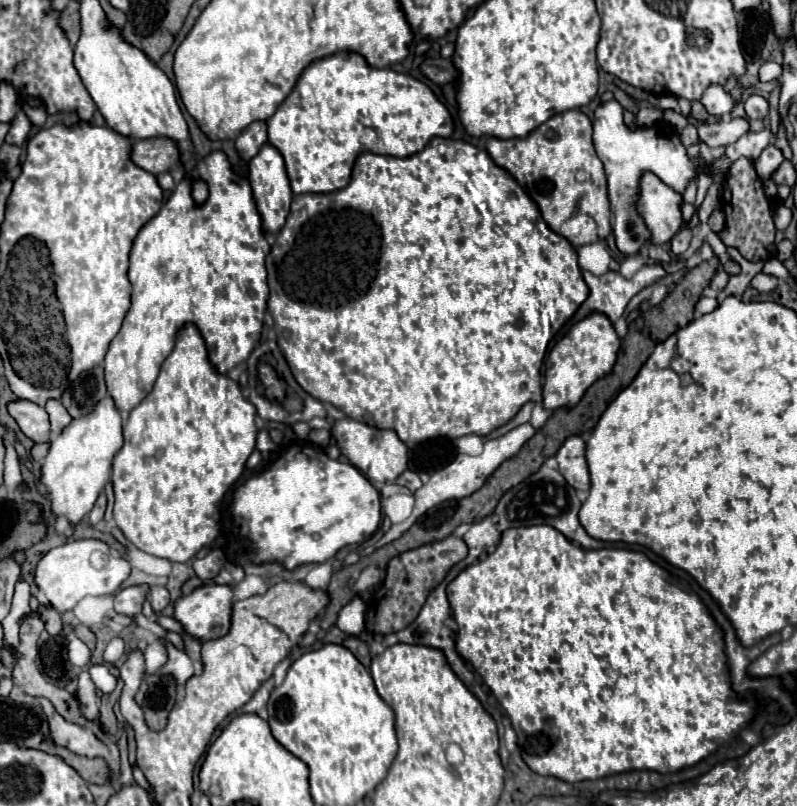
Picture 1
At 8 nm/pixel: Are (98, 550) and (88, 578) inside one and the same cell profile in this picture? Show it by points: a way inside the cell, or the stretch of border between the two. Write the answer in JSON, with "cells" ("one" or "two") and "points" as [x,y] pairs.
{"cells":"one","points":[[84,555]]}

